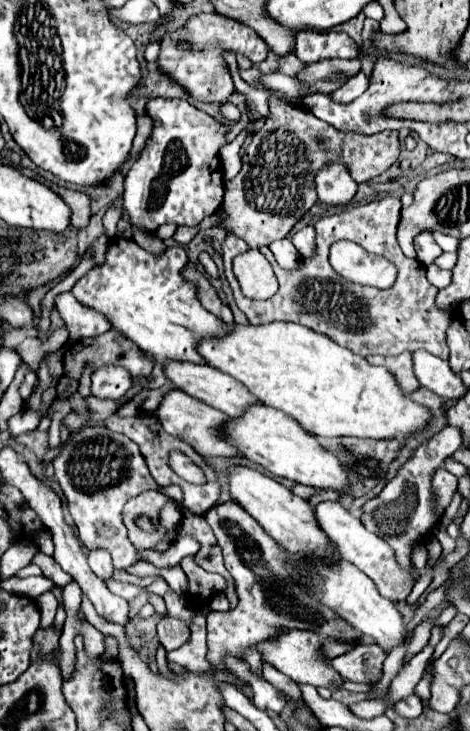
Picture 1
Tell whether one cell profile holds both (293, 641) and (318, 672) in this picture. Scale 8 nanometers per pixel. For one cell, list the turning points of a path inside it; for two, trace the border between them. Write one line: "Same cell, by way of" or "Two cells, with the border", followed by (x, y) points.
Same cell, by way of (303, 666)

